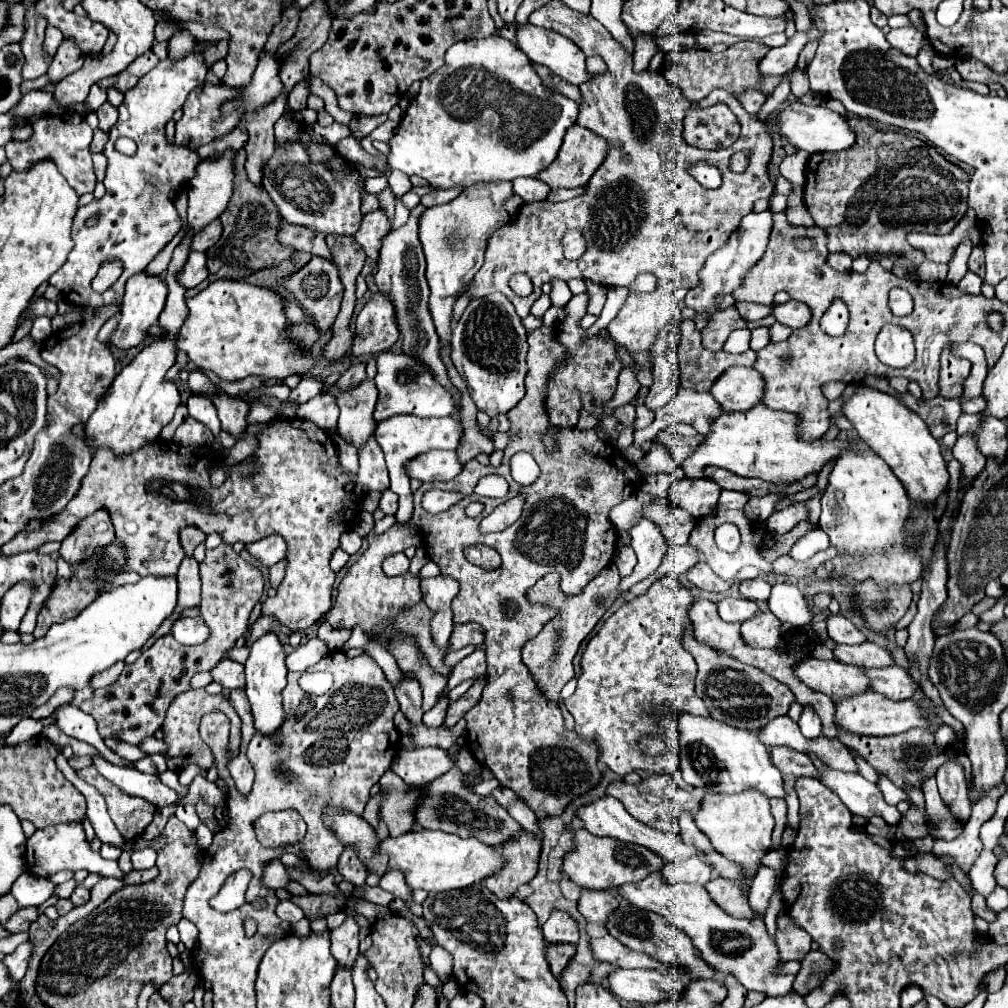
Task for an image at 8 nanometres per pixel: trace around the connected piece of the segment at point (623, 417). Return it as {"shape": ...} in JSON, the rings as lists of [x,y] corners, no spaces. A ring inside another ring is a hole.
{"shape":[[[629,402],[629,404],[623,404],[623,406],[619,406],[619,408],[613,410],[613,416],[615,416],[619,422],[623,422],[623,424],[631,424],[633,418],[635,418],[635,406],[633,406],[631,402]]]}

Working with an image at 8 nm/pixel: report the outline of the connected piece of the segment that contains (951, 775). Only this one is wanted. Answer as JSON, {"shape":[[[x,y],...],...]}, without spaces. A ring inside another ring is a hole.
{"shape":[[[955,758],[947,760],[937,770],[937,786],[951,814],[961,822],[967,822],[971,814],[971,806],[967,800],[967,778],[963,766]]]}

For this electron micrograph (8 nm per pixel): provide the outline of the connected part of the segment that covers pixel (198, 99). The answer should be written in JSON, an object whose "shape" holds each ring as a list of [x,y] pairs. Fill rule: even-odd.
{"shape":[[[205,82],[205,84],[201,84],[201,86],[197,86],[197,88],[189,94],[187,102],[183,104],[183,116],[181,116],[181,120],[178,120],[175,124],[175,144],[195,151],[197,150],[197,146],[207,144],[207,142],[214,141],[230,133],[240,120],[241,114],[243,114],[243,110],[235,110],[235,112],[227,116],[221,114],[221,104],[225,100],[231,100],[231,98],[235,98],[235,90],[229,86],[225,86],[225,84],[221,84],[221,86],[211,86],[209,82]]]}

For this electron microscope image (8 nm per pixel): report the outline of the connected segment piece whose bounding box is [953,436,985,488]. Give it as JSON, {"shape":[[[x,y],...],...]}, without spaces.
{"shape":[[[959,436],[957,444],[953,446],[953,456],[955,456],[955,460],[959,460],[959,464],[963,468],[961,488],[967,488],[971,484],[971,480],[983,470],[985,456],[979,452],[979,448],[977,448],[975,440],[971,440],[971,436]]]}

